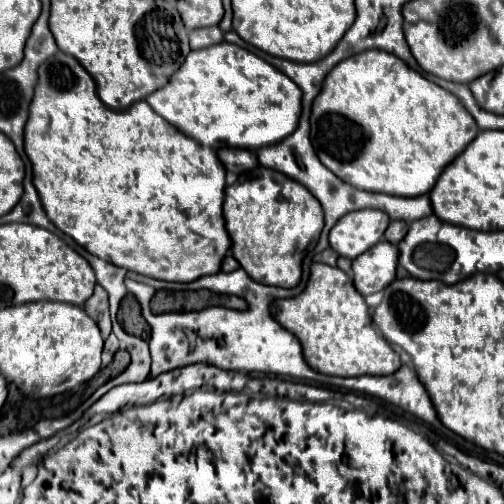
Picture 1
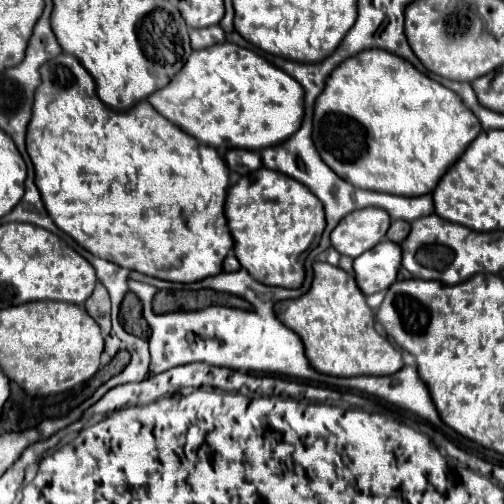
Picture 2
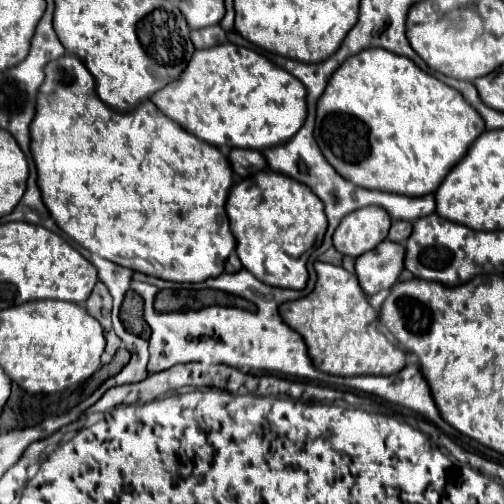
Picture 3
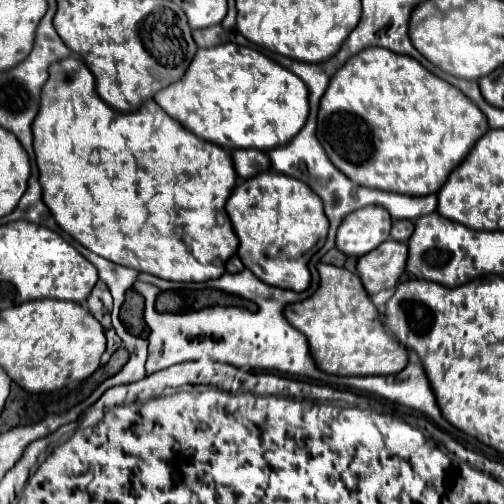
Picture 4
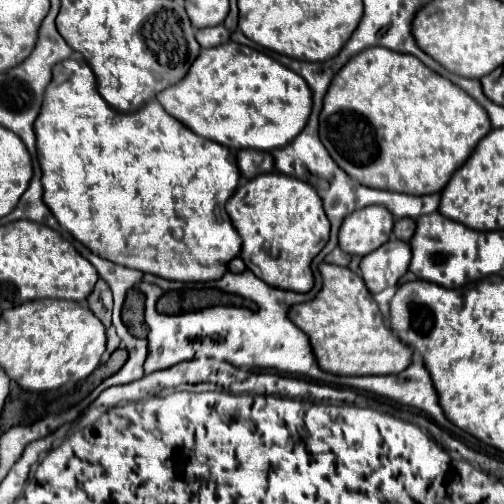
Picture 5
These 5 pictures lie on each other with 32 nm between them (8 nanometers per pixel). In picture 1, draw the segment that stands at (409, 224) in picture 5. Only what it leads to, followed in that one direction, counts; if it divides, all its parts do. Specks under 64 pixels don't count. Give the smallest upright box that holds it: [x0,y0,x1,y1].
[384,222,408,244]

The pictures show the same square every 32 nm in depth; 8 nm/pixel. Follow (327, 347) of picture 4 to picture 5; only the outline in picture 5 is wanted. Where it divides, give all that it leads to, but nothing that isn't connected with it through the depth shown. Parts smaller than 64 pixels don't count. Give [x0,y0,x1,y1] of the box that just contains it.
[288,264,412,376]

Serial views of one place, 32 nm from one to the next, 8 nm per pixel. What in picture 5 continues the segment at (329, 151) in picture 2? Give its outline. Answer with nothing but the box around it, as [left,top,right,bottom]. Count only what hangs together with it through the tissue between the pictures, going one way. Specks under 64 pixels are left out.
[318,46,490,196]

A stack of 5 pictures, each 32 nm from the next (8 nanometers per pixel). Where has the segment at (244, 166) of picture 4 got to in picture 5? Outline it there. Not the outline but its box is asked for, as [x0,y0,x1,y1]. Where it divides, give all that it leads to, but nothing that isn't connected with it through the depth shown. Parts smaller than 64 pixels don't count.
[236,150,274,180]

